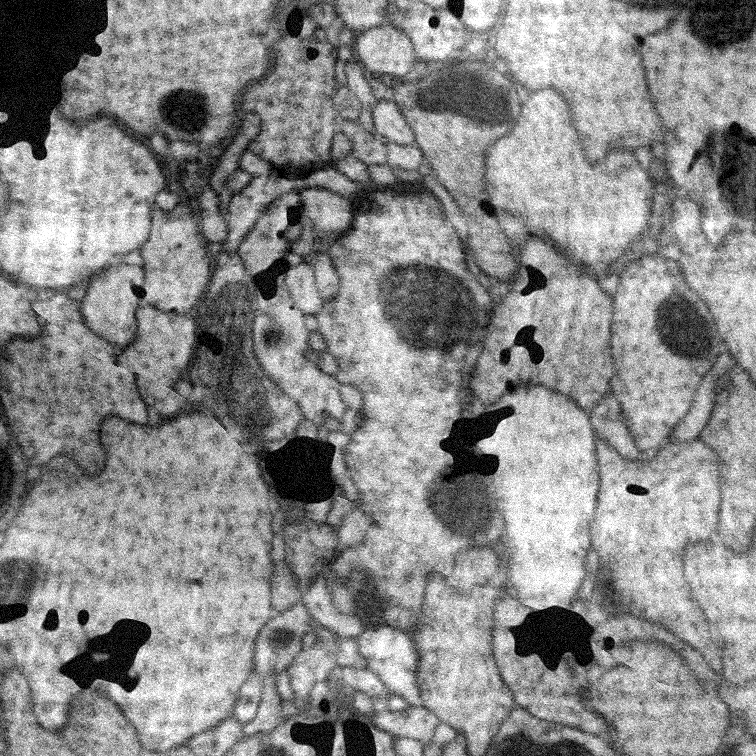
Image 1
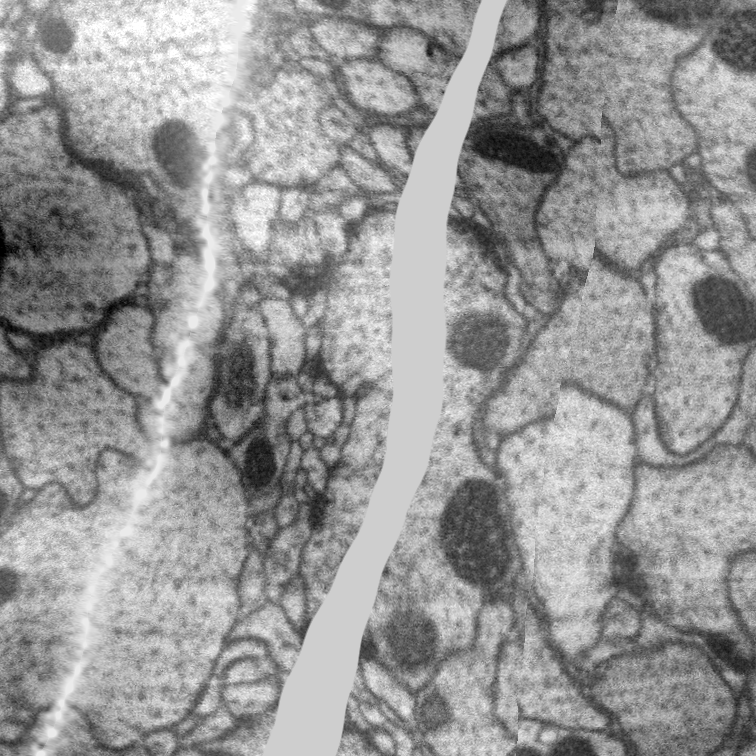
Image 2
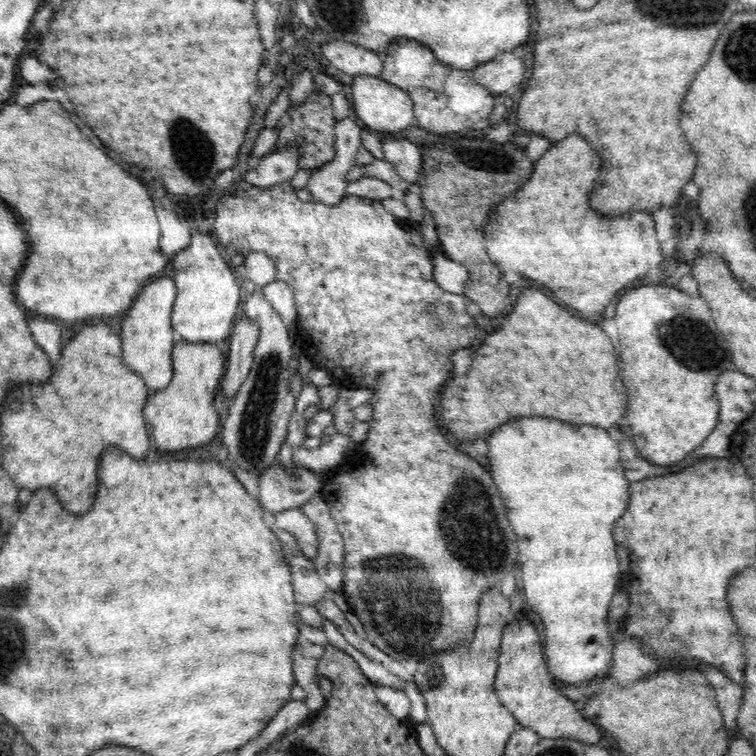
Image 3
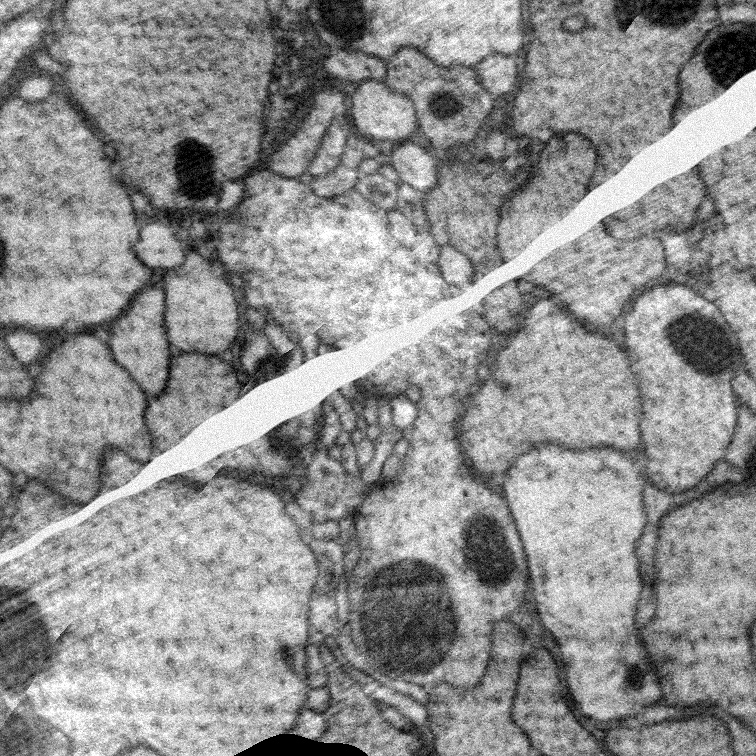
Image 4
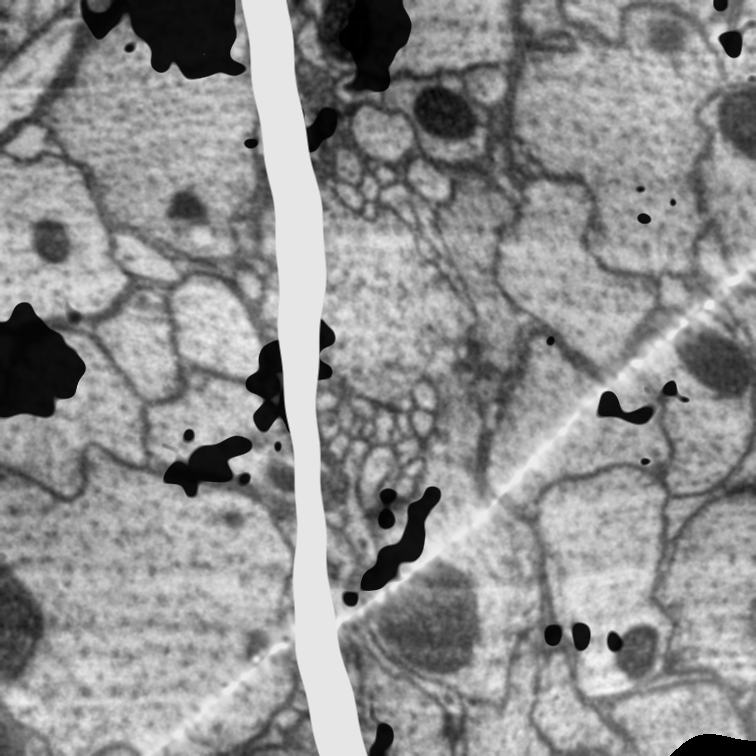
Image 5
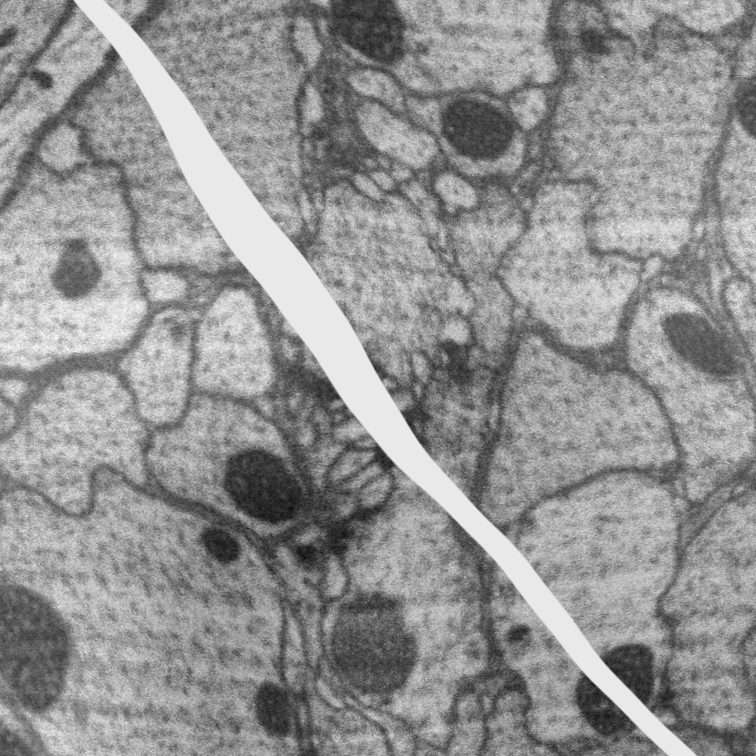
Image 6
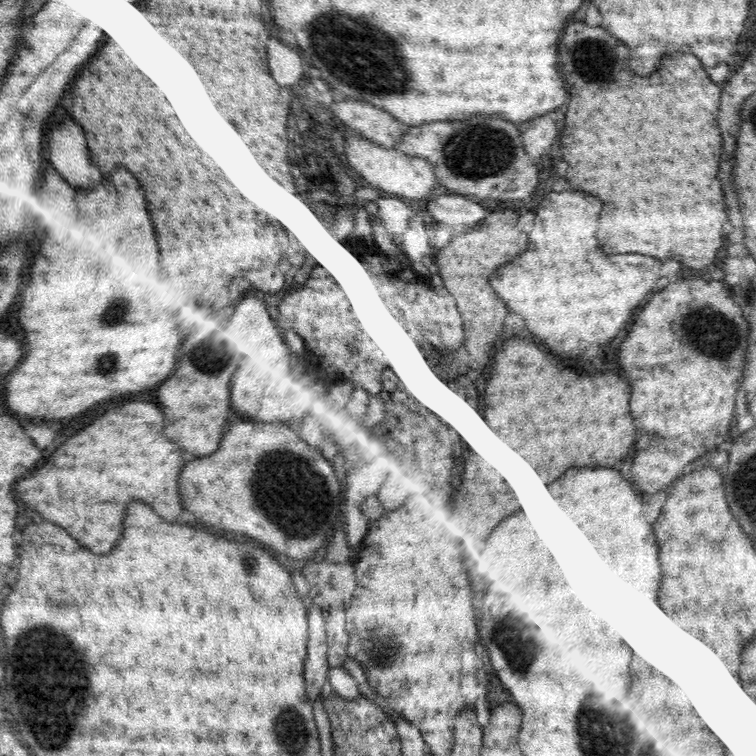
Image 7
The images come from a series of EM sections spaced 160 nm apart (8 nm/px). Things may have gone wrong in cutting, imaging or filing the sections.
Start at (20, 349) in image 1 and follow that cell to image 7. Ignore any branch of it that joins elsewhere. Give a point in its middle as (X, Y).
(111, 460)

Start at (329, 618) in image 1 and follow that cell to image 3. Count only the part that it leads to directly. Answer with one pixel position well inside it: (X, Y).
(297, 522)

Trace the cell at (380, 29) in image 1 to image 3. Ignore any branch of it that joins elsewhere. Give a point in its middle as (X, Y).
(384, 108)

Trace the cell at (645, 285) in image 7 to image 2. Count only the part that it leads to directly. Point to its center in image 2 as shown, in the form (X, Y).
(585, 222)

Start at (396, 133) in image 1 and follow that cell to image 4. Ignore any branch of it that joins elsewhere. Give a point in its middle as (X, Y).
(417, 168)

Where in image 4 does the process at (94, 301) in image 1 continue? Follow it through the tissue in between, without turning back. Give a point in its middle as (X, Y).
(139, 341)

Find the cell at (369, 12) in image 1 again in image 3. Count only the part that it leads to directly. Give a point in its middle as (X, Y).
(350, 58)

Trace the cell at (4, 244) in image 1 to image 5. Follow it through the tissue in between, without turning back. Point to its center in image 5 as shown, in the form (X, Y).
(38, 246)

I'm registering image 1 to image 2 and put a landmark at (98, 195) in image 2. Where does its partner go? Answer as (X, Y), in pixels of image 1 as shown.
(107, 173)

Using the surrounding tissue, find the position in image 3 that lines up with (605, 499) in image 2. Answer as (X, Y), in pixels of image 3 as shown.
(593, 498)

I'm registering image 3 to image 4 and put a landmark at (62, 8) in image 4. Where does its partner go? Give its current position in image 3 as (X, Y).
(60, 29)

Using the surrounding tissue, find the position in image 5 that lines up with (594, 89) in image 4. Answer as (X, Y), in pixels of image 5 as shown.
(584, 117)

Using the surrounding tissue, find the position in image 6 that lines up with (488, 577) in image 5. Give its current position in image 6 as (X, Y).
(434, 593)

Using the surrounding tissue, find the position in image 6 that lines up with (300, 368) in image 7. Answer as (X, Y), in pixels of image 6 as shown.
(298, 372)

